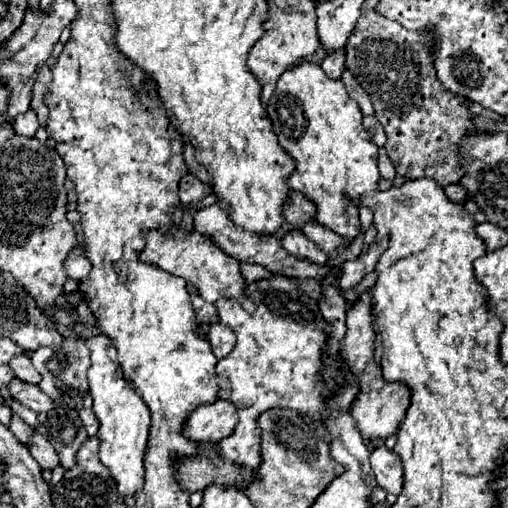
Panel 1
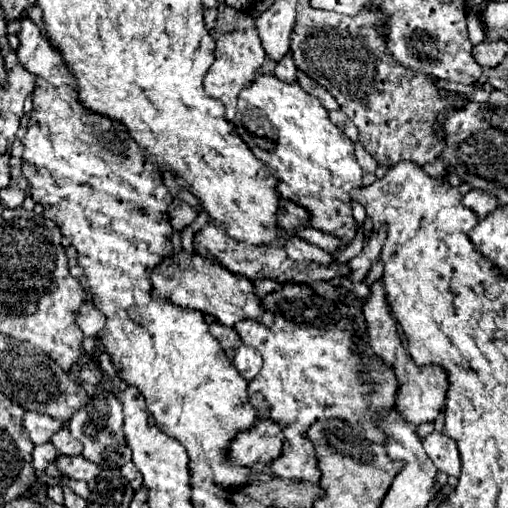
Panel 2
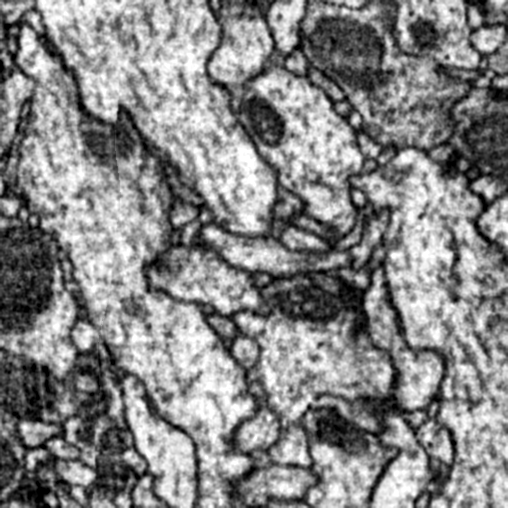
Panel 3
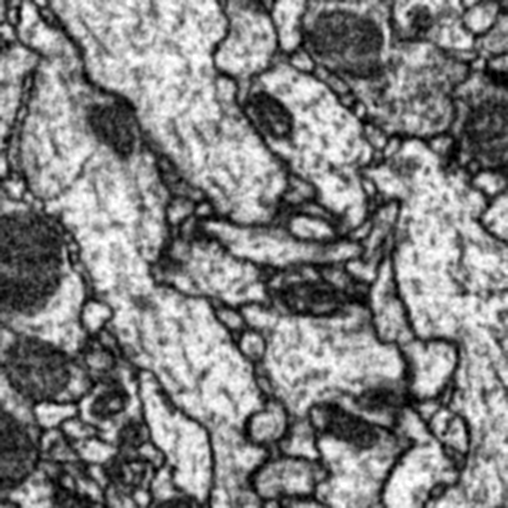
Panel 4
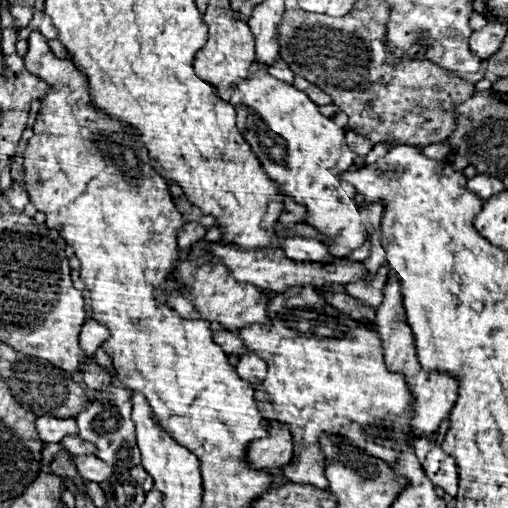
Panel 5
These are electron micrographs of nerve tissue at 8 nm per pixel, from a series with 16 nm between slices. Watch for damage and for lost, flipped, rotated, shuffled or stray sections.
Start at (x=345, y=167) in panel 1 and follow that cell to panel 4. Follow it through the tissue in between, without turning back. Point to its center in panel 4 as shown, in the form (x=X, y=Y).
(x=303, y=119)

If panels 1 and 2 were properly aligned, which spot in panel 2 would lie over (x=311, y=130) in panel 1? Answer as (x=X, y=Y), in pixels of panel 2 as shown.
(x=283, y=136)

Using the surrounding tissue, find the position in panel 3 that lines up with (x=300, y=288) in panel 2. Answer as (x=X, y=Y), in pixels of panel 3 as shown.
(x=298, y=280)

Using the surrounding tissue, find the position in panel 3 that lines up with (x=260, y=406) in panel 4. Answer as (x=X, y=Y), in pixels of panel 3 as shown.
(x=251, y=414)

